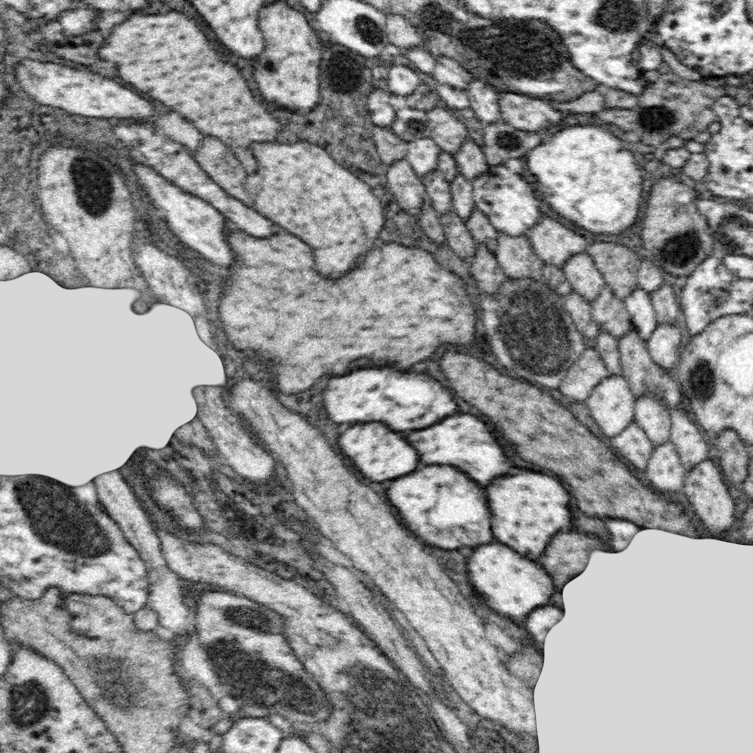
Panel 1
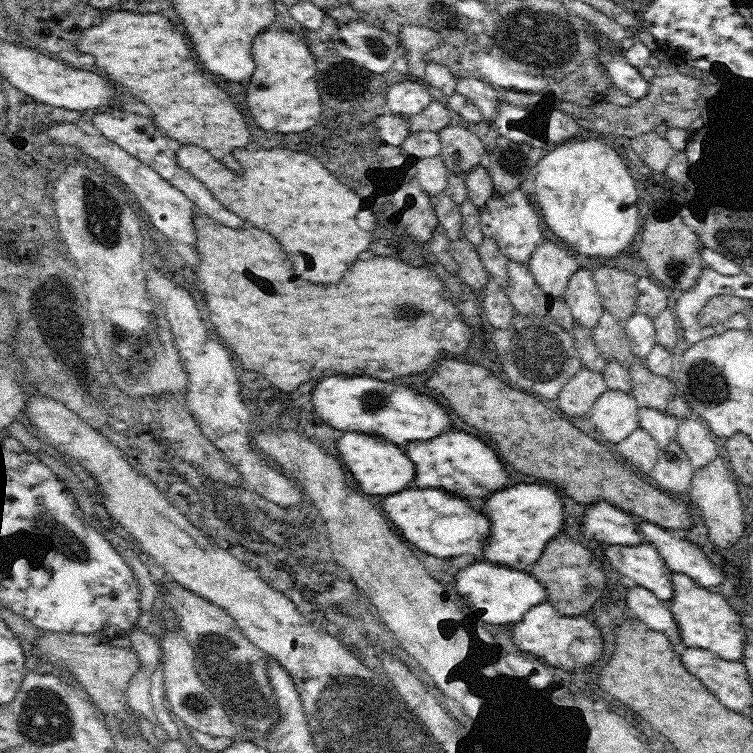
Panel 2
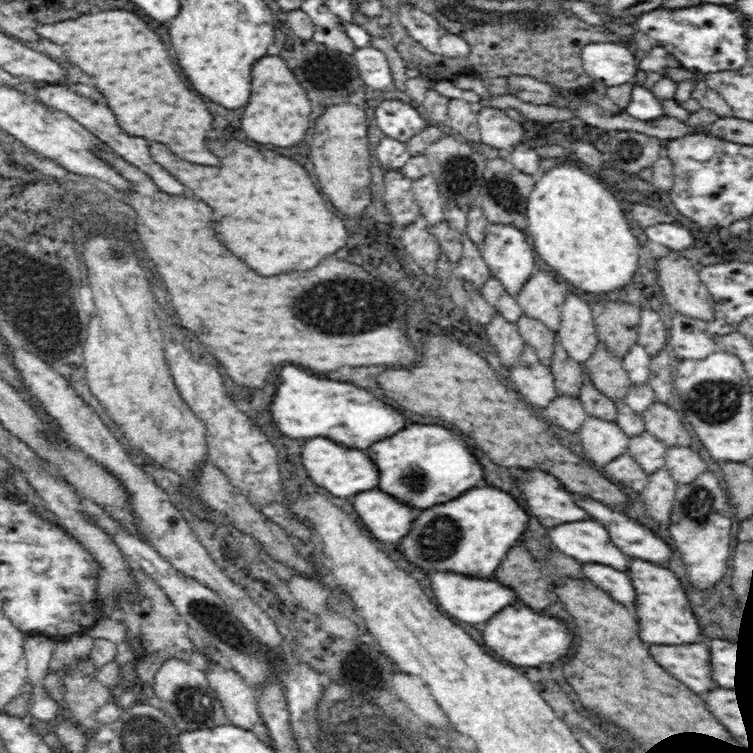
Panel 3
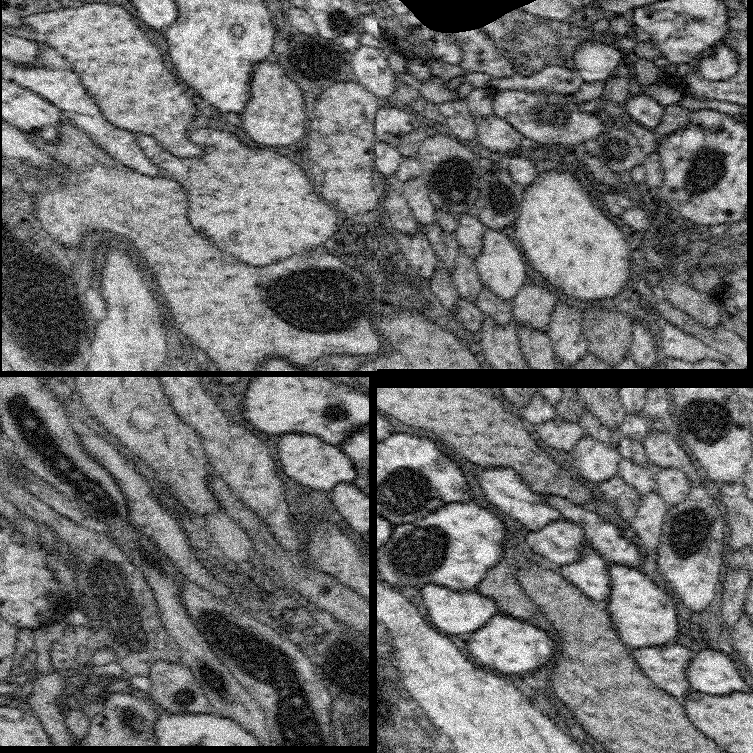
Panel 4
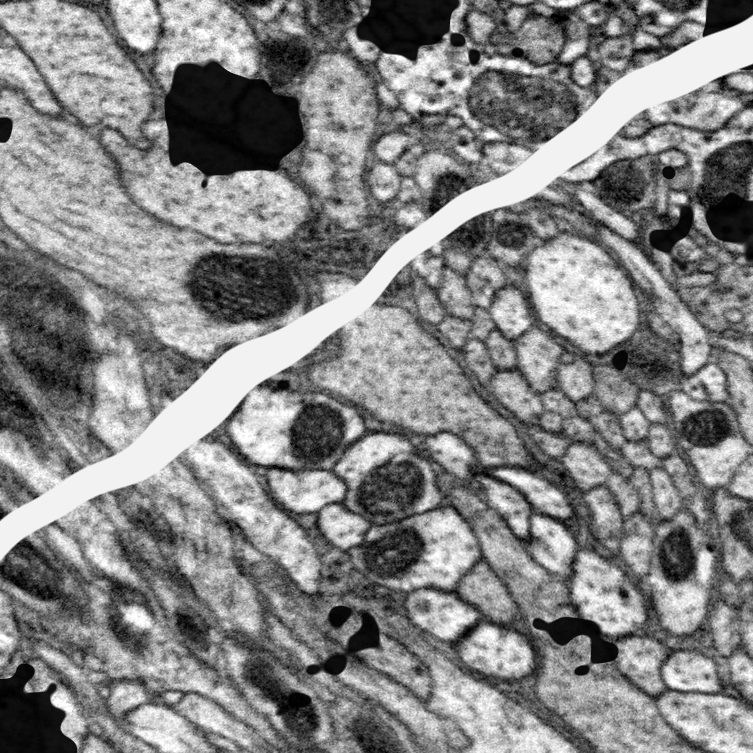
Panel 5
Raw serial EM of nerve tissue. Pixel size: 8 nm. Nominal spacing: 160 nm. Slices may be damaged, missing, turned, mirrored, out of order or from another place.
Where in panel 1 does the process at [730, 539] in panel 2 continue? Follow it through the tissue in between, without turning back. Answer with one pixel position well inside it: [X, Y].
[710, 500]

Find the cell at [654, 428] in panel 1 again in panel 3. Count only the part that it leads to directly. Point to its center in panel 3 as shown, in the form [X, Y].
[650, 453]

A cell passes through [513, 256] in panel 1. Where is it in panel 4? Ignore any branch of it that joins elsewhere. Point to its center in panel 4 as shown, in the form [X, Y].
[535, 346]

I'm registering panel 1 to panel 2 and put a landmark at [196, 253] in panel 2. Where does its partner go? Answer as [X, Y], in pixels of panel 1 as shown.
[196, 245]

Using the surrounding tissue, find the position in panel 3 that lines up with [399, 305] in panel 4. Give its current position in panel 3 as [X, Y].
[406, 313]

